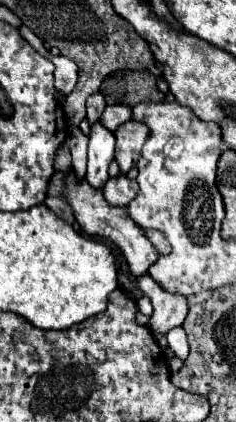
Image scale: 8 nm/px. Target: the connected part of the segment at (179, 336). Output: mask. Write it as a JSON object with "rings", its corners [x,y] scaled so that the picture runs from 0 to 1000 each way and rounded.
{"rings":[[[771,773],[720,782],[708,791],[708,808],[750,848],[780,855],[801,839],[801,815],[792,796]]]}

